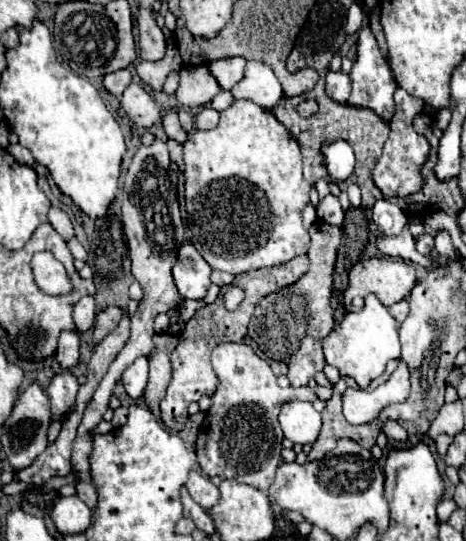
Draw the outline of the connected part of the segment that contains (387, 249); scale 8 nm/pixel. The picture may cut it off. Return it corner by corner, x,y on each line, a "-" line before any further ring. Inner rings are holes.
405,227
401,235
395,235
395,237
377,237
377,247
381,253
385,255
393,255
393,257
401,257
405,261
411,261
411,263
419,263
427,268
432,268
433,263
436,261
417,253
415,249
415,239
413,235
409,233
409,229

